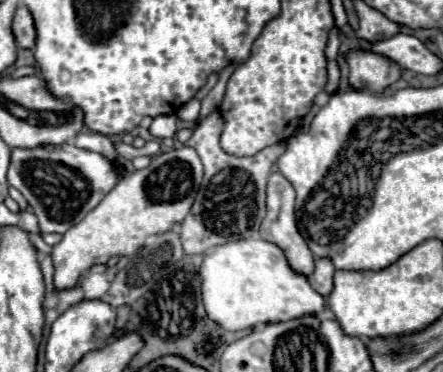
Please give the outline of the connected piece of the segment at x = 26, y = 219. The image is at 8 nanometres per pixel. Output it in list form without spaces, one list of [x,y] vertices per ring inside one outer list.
[[[21,213],[21,225],[27,233],[31,235],[39,235],[39,227],[37,227],[37,217],[33,213]]]

